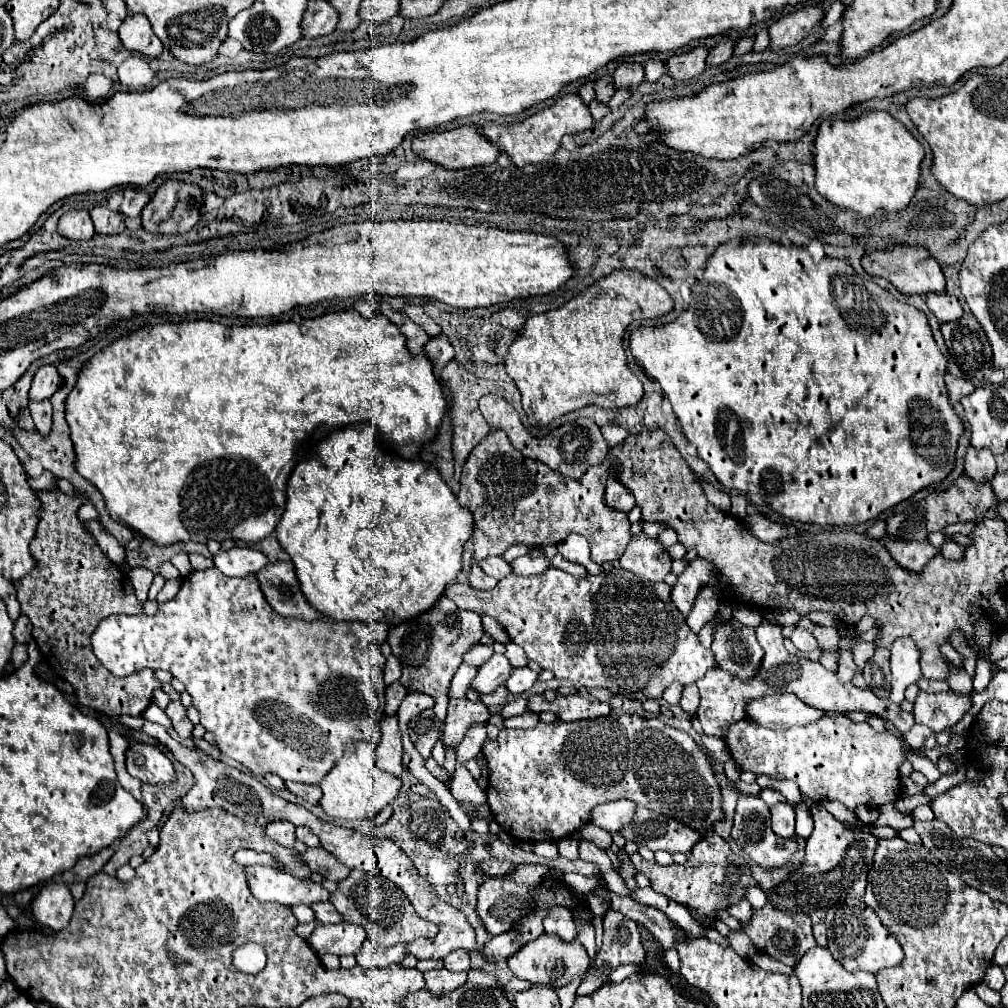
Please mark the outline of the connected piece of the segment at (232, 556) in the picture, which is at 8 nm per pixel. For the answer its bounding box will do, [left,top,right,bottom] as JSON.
[214,547,268,577]

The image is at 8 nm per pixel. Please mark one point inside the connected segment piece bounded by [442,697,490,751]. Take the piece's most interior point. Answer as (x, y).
(462, 713)

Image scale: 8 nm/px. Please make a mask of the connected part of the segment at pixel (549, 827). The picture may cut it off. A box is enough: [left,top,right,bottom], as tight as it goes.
[482,715,724,841]

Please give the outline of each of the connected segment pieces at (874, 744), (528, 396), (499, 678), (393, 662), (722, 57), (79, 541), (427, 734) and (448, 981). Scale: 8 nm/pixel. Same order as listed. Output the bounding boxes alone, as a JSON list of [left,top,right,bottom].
[[726,713,924,809],[506,269,672,427],[470,653,512,693],[384,655,400,685],[706,41,732,67],[14,489,160,717],[408,709,440,759],[424,969,466,995]]

